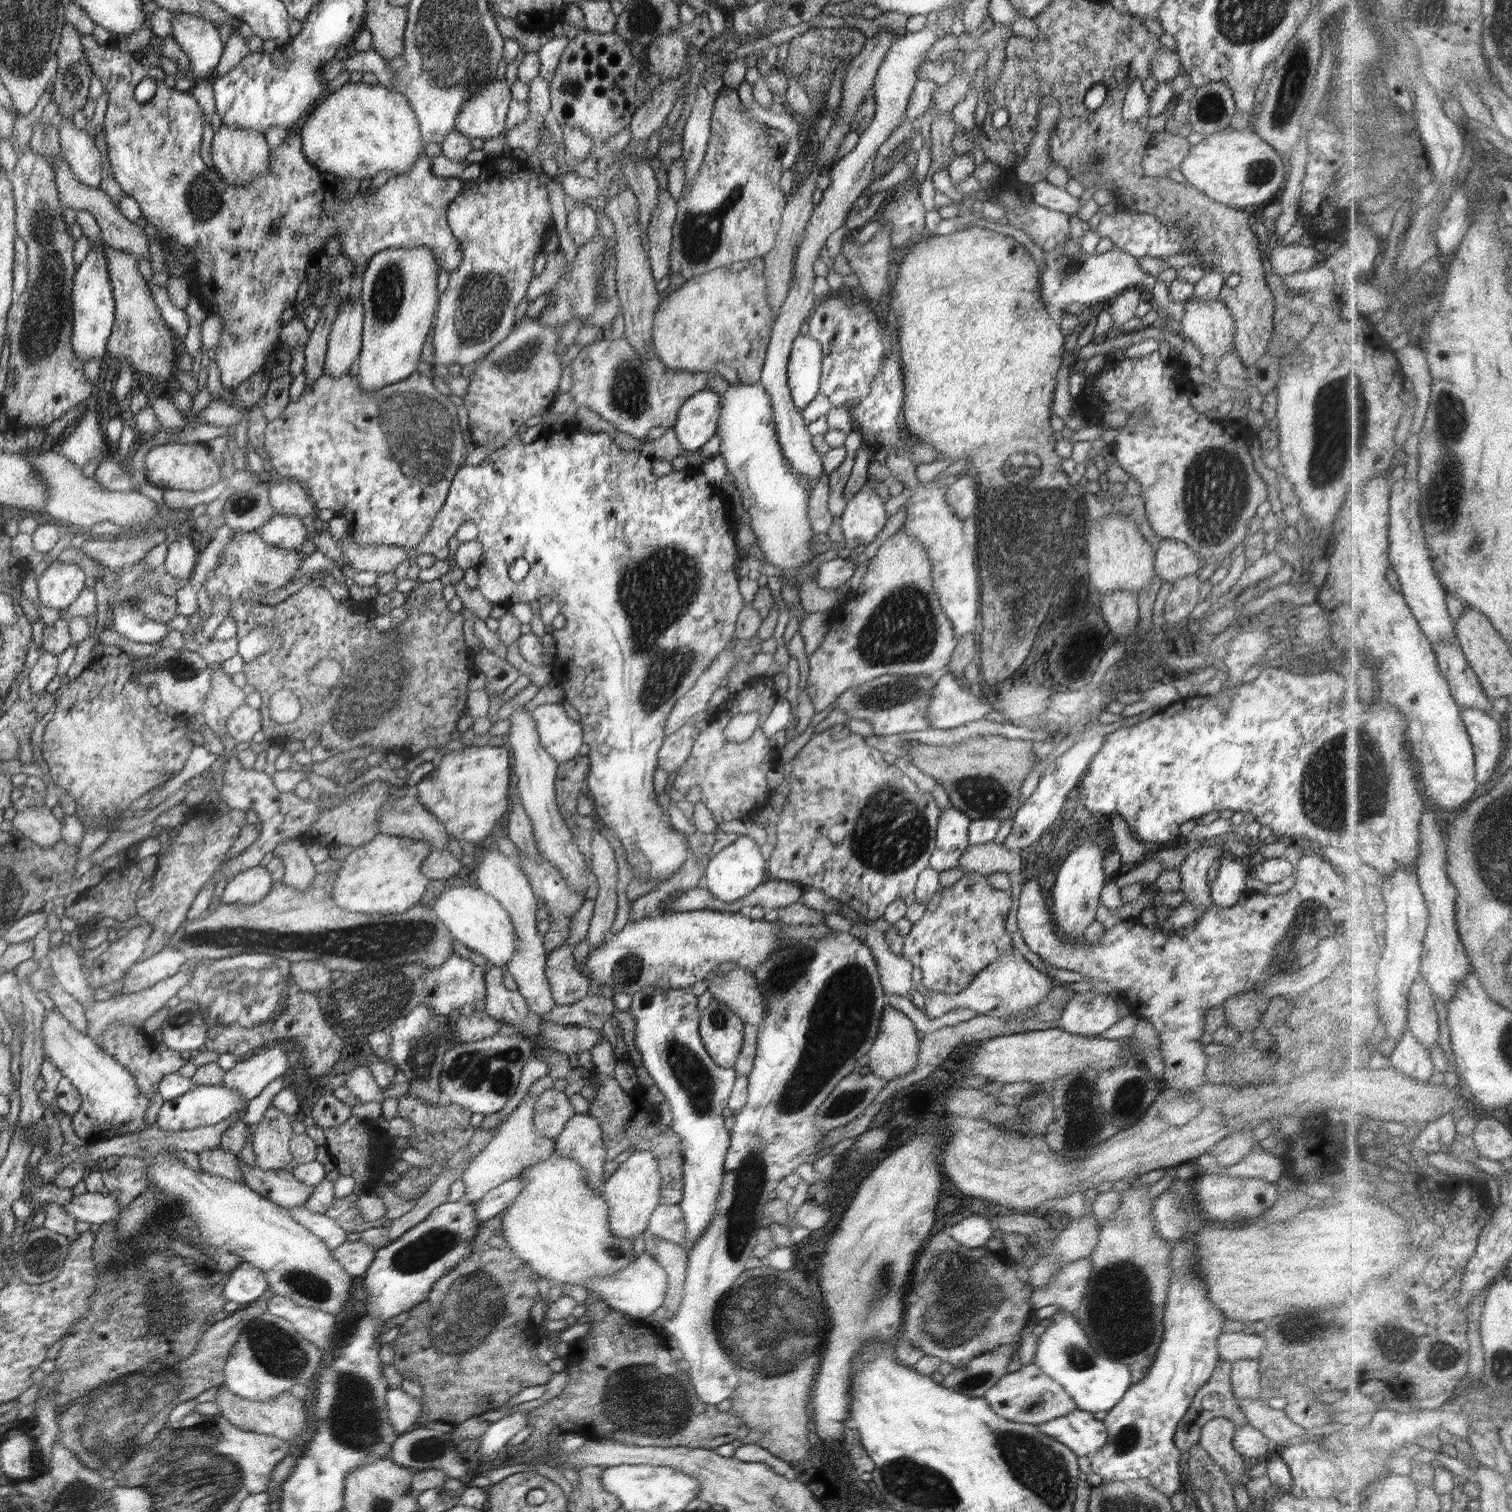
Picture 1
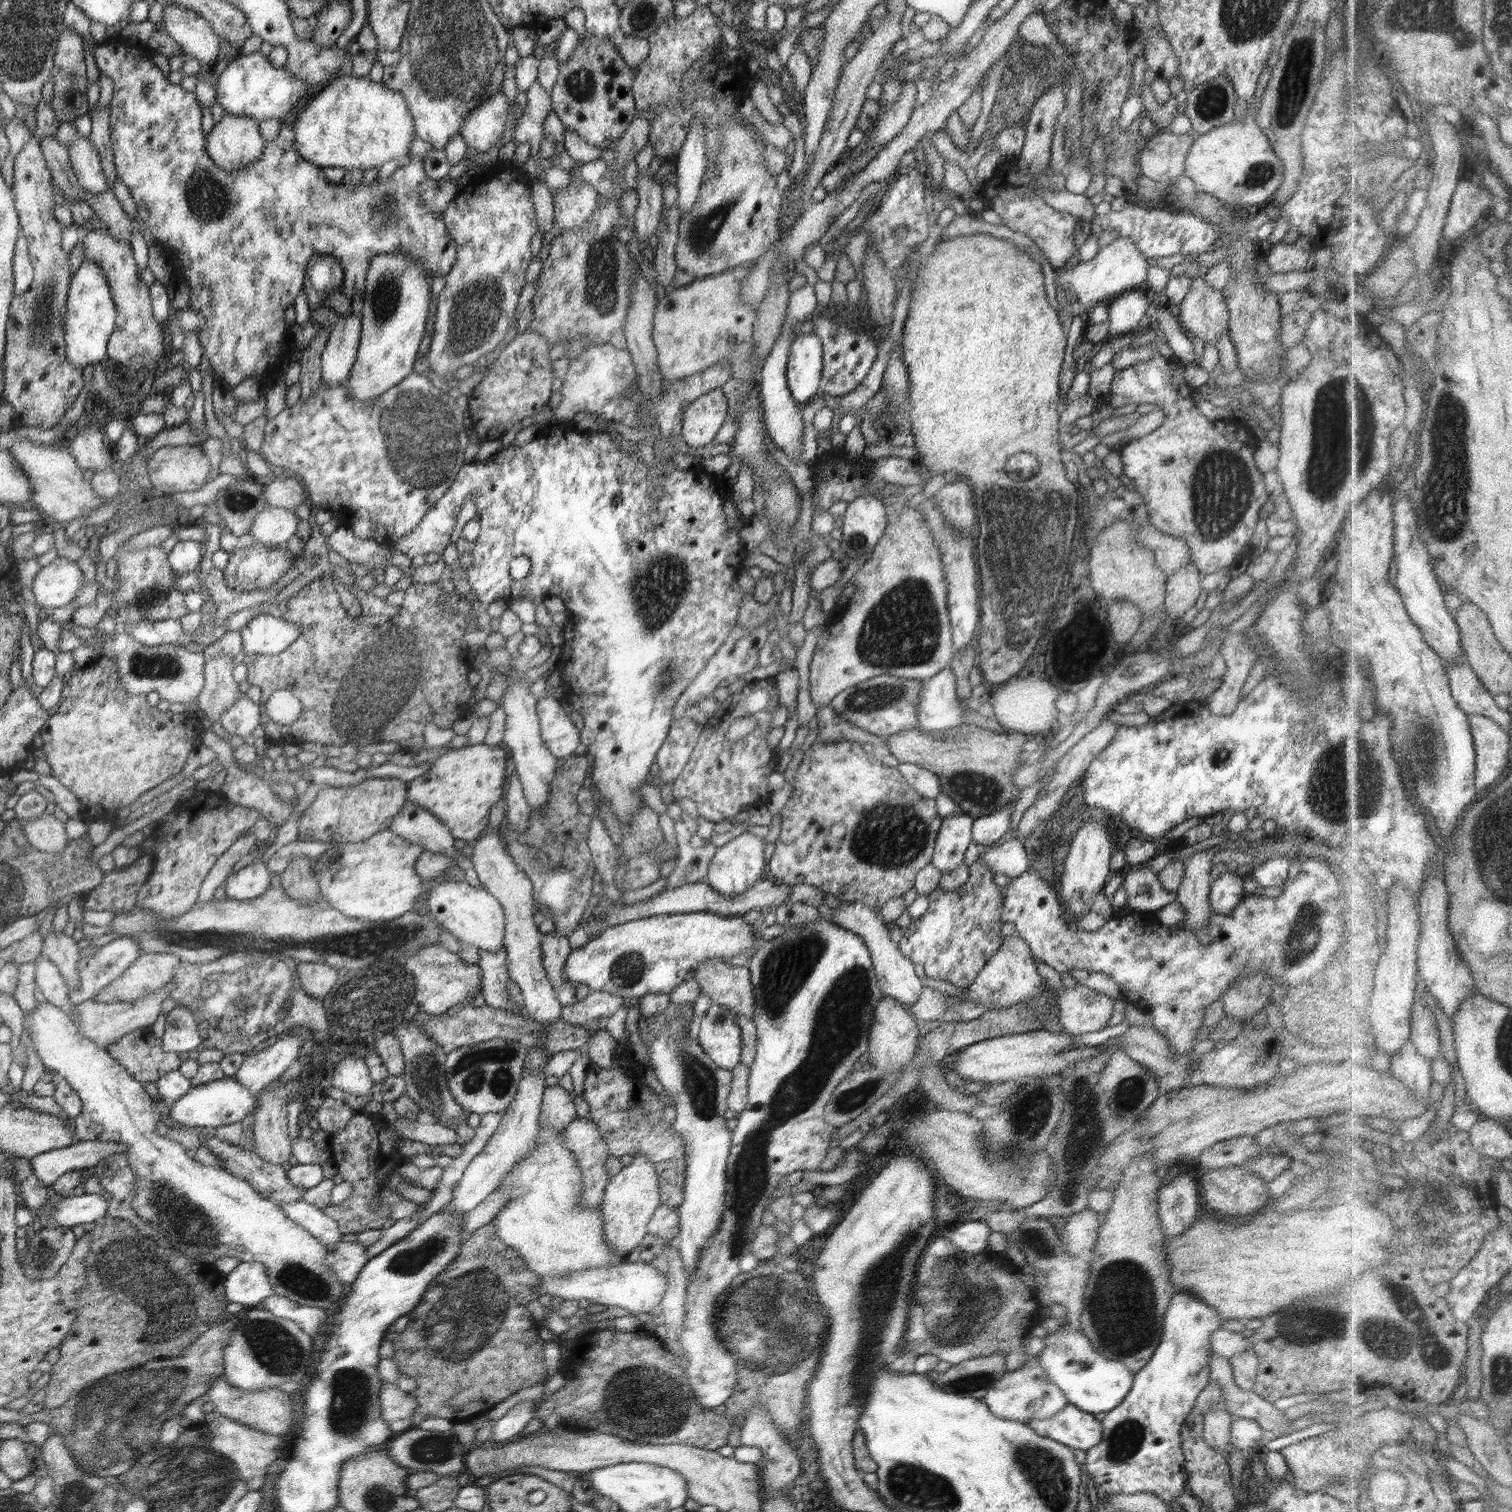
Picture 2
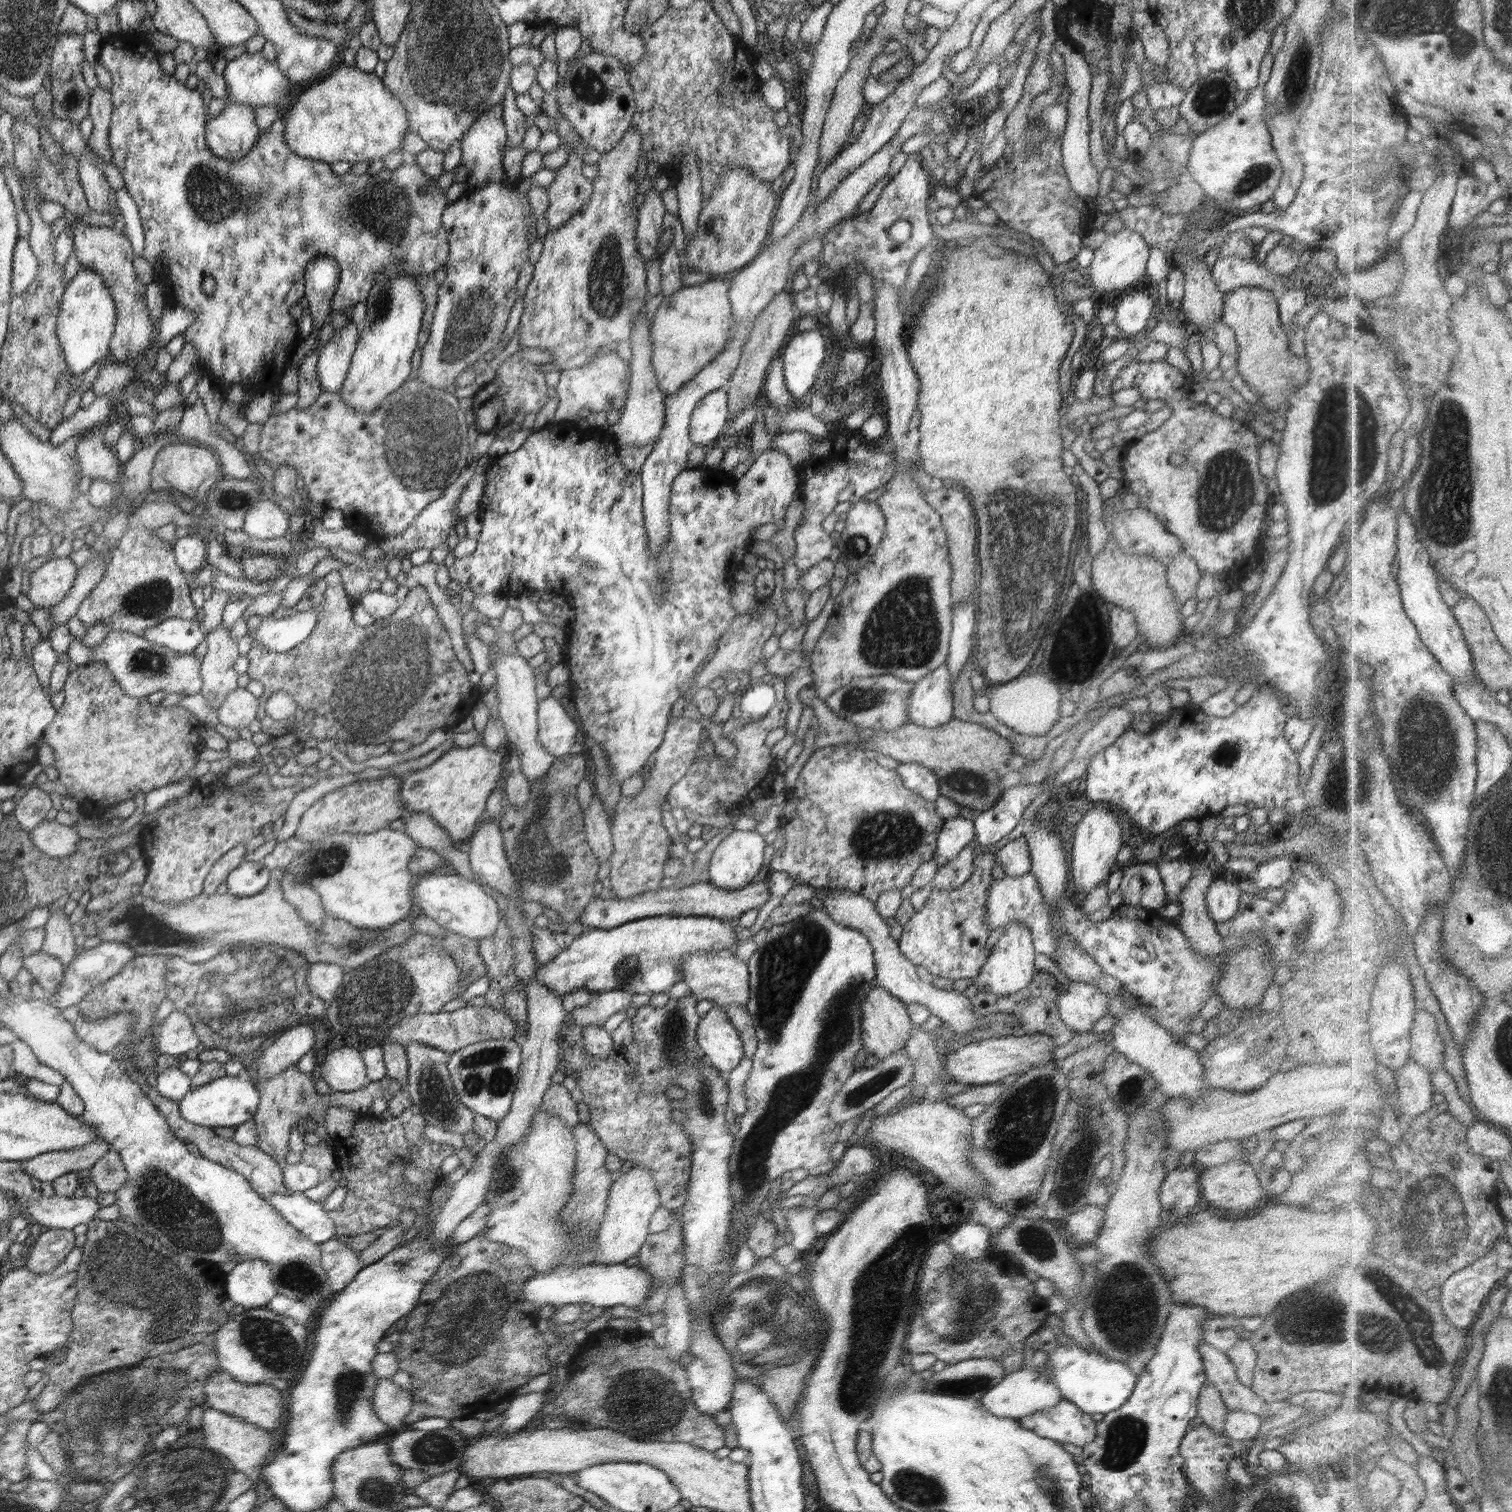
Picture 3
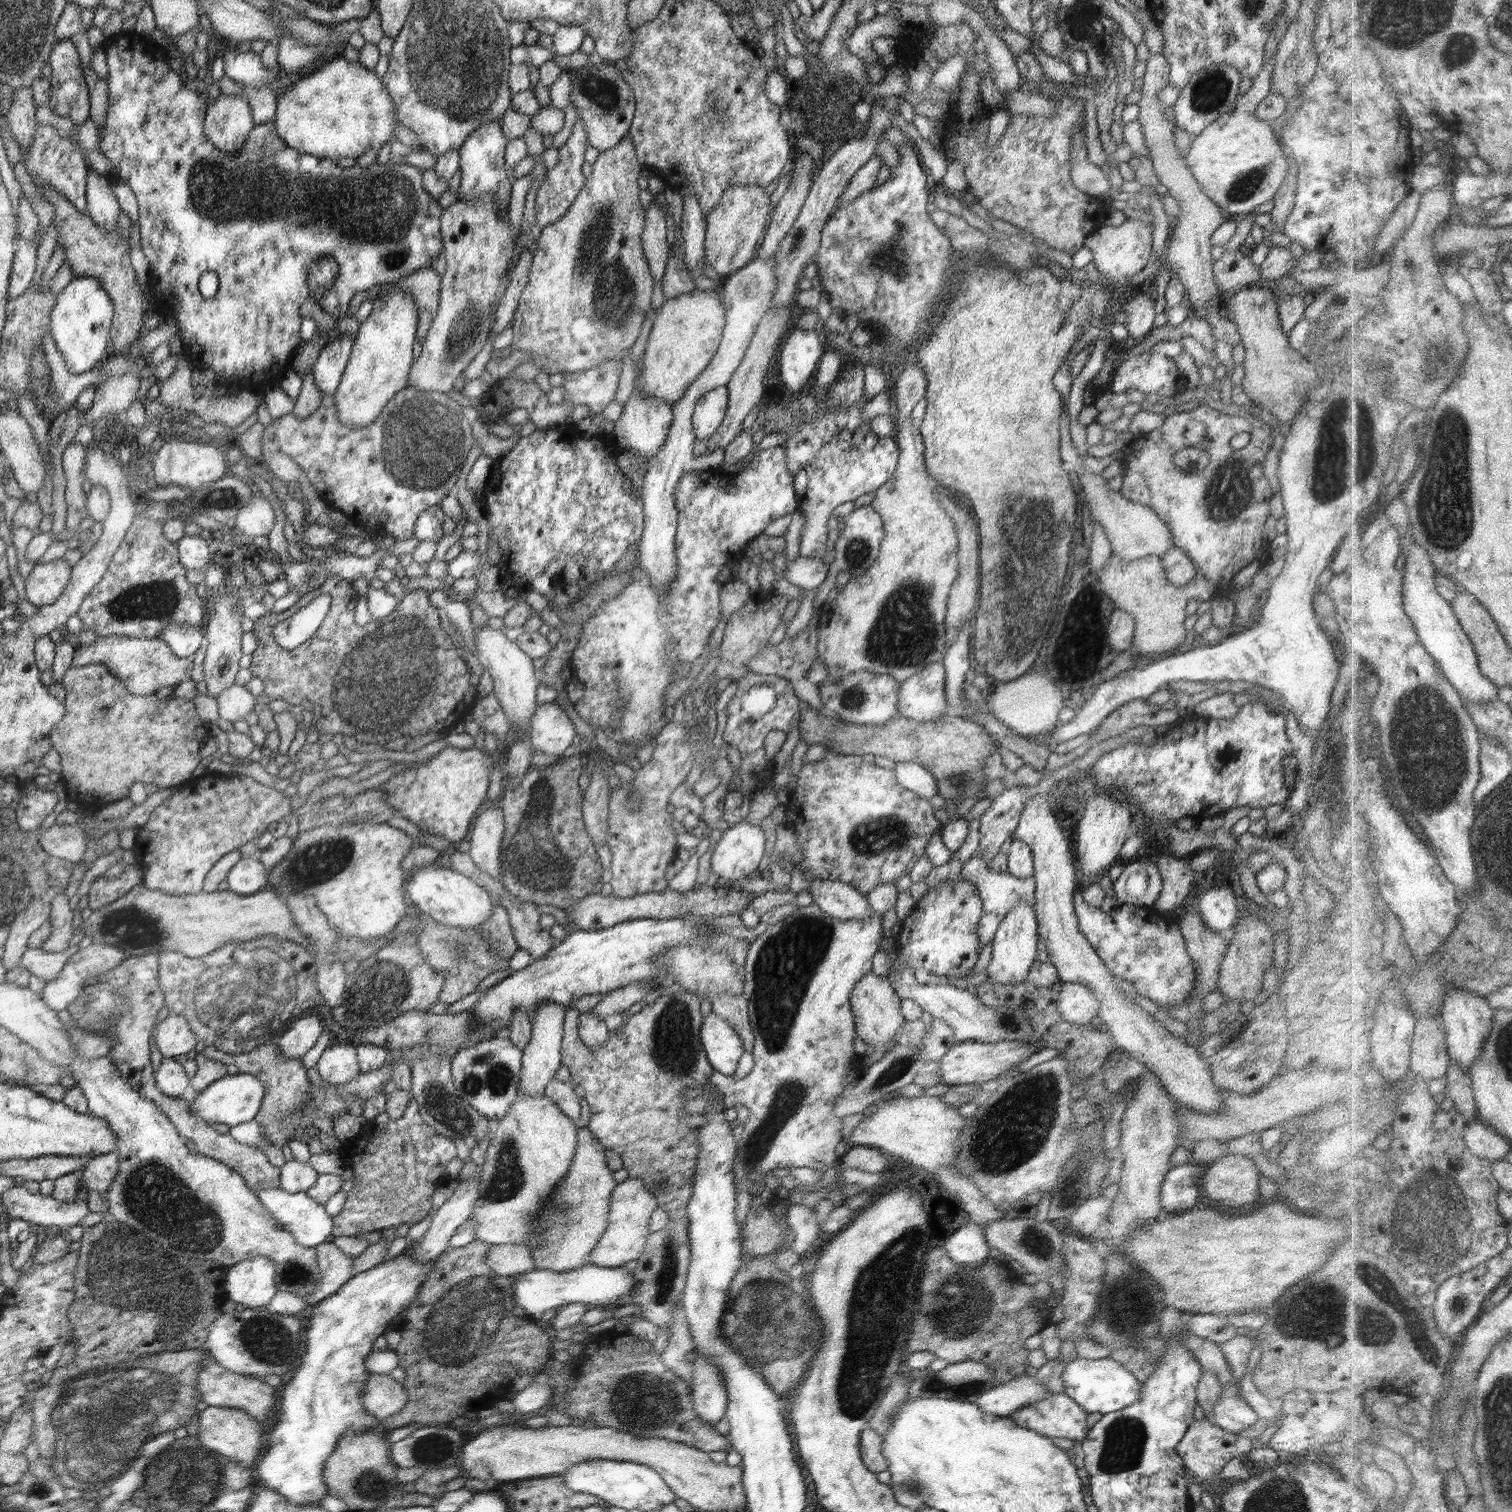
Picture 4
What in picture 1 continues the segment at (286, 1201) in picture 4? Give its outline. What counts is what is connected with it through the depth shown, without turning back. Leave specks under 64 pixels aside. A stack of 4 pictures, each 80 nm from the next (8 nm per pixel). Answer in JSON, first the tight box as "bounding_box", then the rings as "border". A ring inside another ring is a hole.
{"bounding_box":[287,1205,352,1250],"border":[[[305,1205],[287,1210],[293,1219],[307,1227],[312,1234],[323,1239],[331,1250],[339,1248],[343,1242],[352,1238],[347,1230],[344,1230],[335,1219],[328,1218],[326,1214],[318,1214],[316,1211],[308,1210]]]}

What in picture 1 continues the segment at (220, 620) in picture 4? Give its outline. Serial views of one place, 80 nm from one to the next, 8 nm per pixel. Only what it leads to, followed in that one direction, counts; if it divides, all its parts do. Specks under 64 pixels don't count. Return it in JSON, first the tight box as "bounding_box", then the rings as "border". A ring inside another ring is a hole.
{"bounding_box":[199,664,247,739],"border":[[[212,664],[210,668],[212,686],[202,705],[199,718],[221,739],[228,736],[228,717],[245,704],[247,695],[230,682],[231,676],[225,673],[222,667]]]}

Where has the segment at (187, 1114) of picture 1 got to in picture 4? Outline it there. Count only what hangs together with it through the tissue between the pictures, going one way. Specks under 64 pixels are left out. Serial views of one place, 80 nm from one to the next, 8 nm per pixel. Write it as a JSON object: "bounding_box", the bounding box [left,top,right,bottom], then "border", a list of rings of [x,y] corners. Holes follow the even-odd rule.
{"bounding_box":[190,1074,265,1127],"border":[[[250,1074],[227,1075],[220,1078],[214,1085],[198,1092],[190,1102],[191,1111],[195,1116],[208,1124],[224,1124],[229,1127],[238,1126],[250,1122],[259,1114],[262,1108],[265,1087],[262,1081]]]}

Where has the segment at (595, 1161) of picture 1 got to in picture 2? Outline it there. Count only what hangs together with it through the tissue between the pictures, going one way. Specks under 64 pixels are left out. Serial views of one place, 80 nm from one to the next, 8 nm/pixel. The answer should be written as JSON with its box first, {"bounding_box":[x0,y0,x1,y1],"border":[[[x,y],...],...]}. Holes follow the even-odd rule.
{"bounding_box":[561,1117,612,1209],"border":[[[578,1117],[562,1130],[561,1137],[567,1145],[567,1149],[577,1158],[579,1167],[583,1172],[583,1189],[579,1198],[579,1205],[589,1209],[600,1209],[604,1189],[612,1176],[607,1173],[605,1167],[606,1159],[610,1156],[609,1148],[598,1125],[592,1120]]]}

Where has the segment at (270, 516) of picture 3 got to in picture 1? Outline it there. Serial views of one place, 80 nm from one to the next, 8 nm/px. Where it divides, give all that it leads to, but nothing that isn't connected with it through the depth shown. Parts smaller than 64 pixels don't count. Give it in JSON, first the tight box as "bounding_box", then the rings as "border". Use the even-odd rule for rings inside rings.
{"bounding_box":[256,512,309,551],"border":[[[278,512],[256,532],[269,543],[284,550],[295,551],[302,544],[309,542],[309,533],[301,518],[284,516]]]}

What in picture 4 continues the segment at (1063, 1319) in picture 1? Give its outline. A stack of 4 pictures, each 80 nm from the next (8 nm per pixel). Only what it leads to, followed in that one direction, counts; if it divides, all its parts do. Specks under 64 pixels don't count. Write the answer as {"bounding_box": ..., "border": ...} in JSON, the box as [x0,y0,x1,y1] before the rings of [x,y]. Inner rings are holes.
{"bounding_box":[1058,1358,1141,1416],"border":[[[1074,1358],[1070,1361],[1058,1361],[1063,1364],[1064,1372],[1061,1374],[1063,1393],[1080,1405],[1086,1413],[1100,1413],[1103,1416],[1122,1411],[1138,1398],[1141,1382],[1136,1376],[1116,1360],[1100,1358],[1100,1360],[1085,1360]]]}

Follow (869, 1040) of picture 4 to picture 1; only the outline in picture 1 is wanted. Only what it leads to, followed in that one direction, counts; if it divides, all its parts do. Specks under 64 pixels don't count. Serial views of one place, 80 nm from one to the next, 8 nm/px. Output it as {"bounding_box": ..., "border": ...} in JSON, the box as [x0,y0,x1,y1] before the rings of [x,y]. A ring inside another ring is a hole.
{"bounding_box":[867,1003,921,1082],"border":[[[887,1003],[882,1013],[877,1037],[867,1052],[870,1058],[868,1067],[870,1067],[871,1073],[887,1082],[912,1073],[918,1061],[917,1052],[920,1040],[921,1034],[912,1020]]]}

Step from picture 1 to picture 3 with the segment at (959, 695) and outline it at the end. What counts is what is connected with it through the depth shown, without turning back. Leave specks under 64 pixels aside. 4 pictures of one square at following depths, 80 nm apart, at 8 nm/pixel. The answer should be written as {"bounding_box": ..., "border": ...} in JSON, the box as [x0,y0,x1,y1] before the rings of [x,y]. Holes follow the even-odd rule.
{"bounding_box":[907,664,954,728],"border":[[[945,664],[914,682],[907,706],[909,720],[926,728],[948,724],[954,718],[952,687]]]}

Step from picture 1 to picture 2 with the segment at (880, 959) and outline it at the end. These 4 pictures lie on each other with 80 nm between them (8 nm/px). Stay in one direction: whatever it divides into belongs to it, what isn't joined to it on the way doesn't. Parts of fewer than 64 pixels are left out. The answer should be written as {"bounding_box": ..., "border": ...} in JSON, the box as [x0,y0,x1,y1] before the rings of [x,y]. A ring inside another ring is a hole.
{"bounding_box":[832,902,924,1004],"border":[[[843,902],[834,909],[832,922],[845,930],[858,934],[868,947],[873,960],[873,969],[877,976],[878,986],[884,995],[894,997],[901,1003],[914,1004],[922,994],[924,986],[914,973],[914,963],[903,954],[896,942],[892,942],[890,930],[879,913],[868,908],[866,902]]]}

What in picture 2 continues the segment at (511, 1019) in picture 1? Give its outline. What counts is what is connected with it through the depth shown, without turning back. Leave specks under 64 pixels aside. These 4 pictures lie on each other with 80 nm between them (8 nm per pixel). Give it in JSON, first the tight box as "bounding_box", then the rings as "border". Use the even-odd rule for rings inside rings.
{"bounding_box":[478,948,524,1012],"border":[[[504,948],[496,952],[480,950],[478,966],[482,971],[481,993],[484,996],[485,1004],[492,1008],[499,1008],[513,1012],[513,1007],[524,1007],[517,1003],[517,999],[510,996],[507,989],[509,974],[506,968],[507,952]]]}

